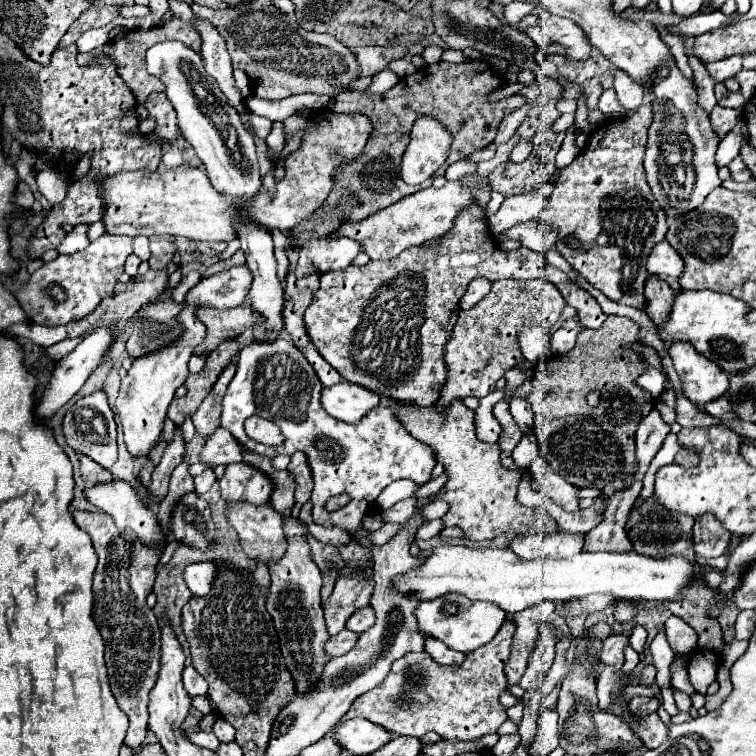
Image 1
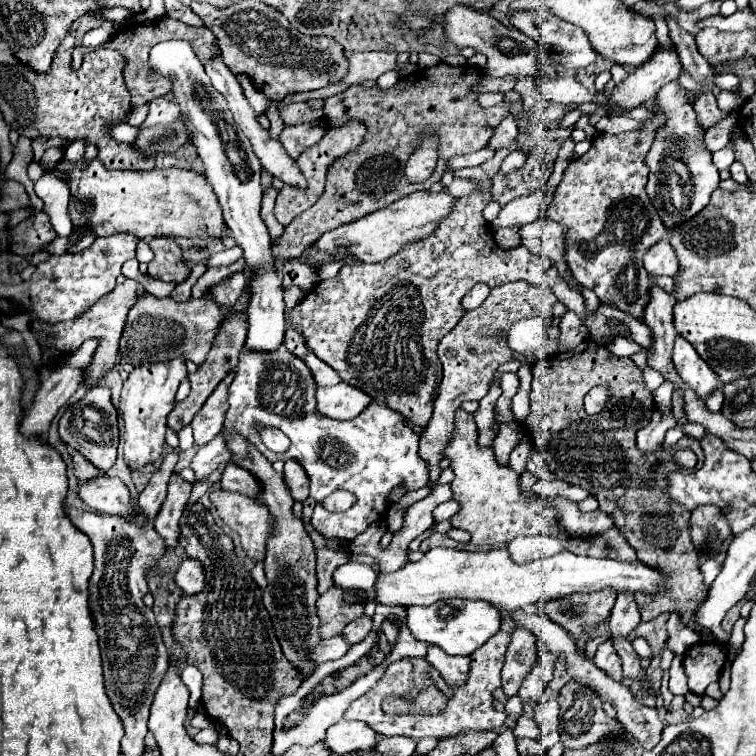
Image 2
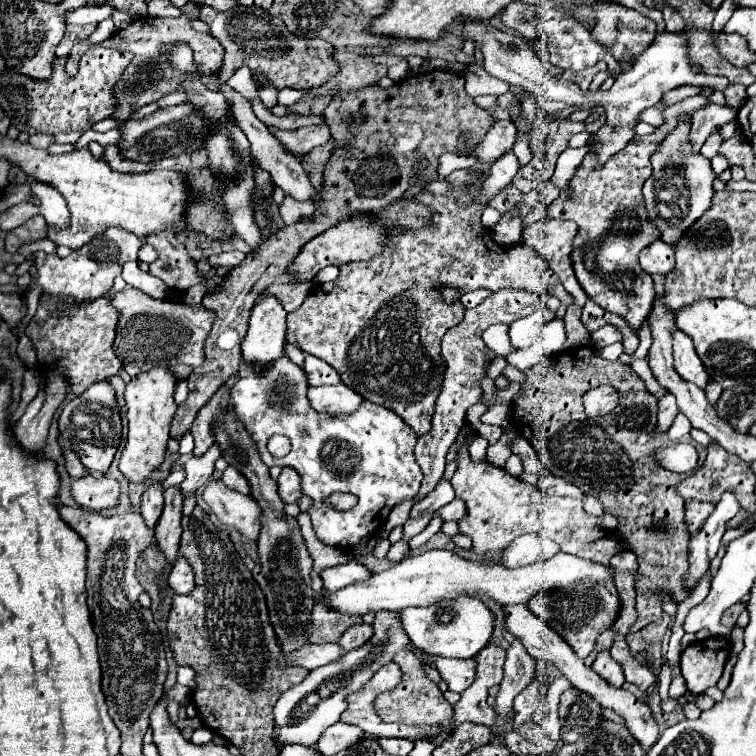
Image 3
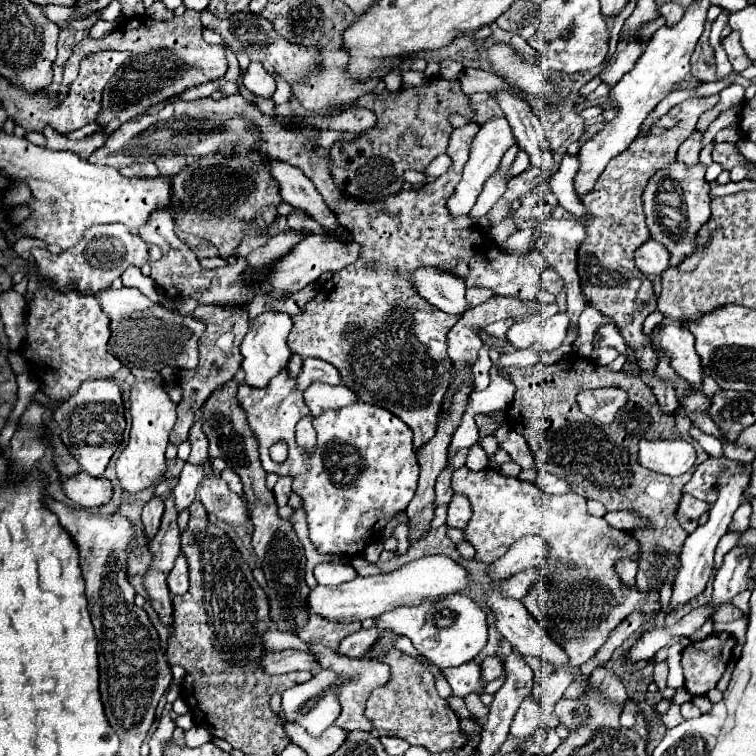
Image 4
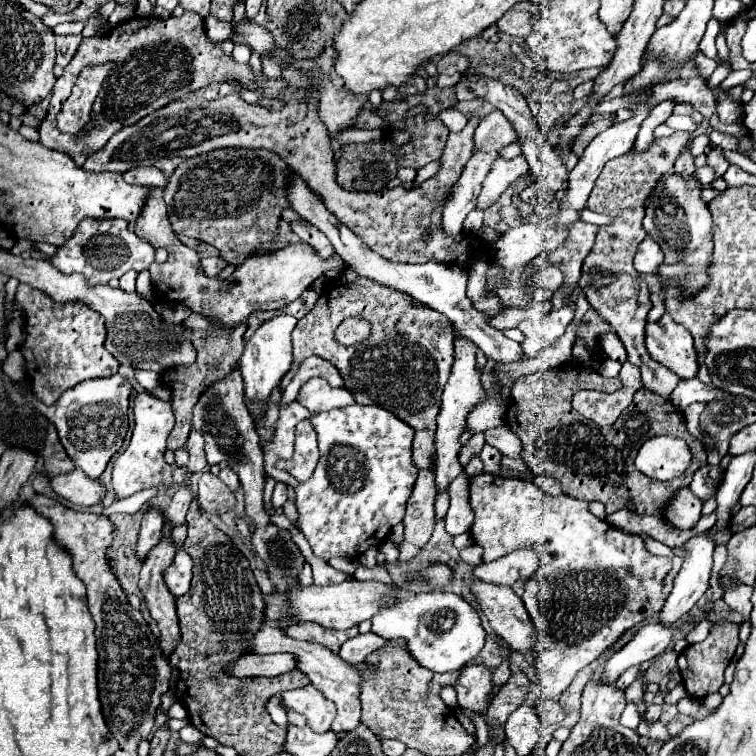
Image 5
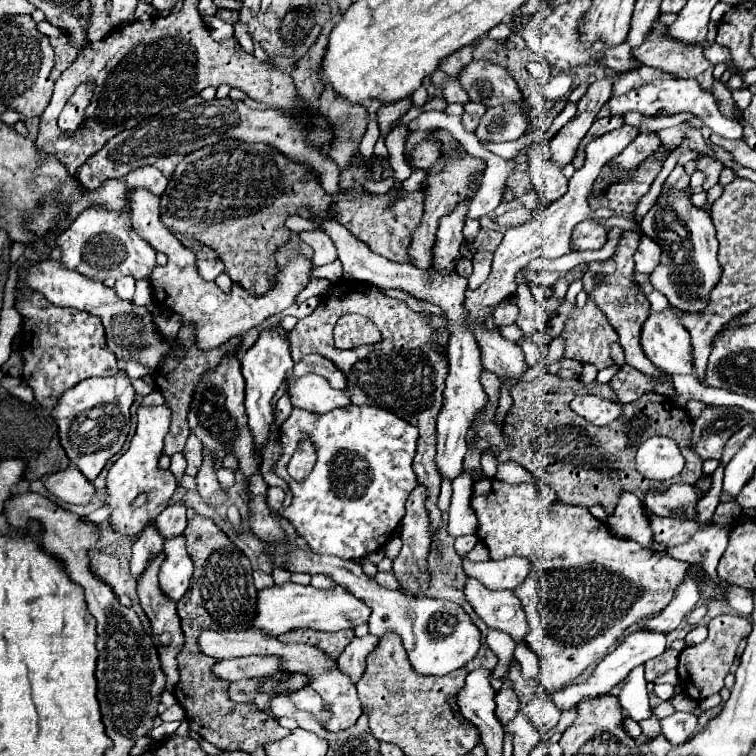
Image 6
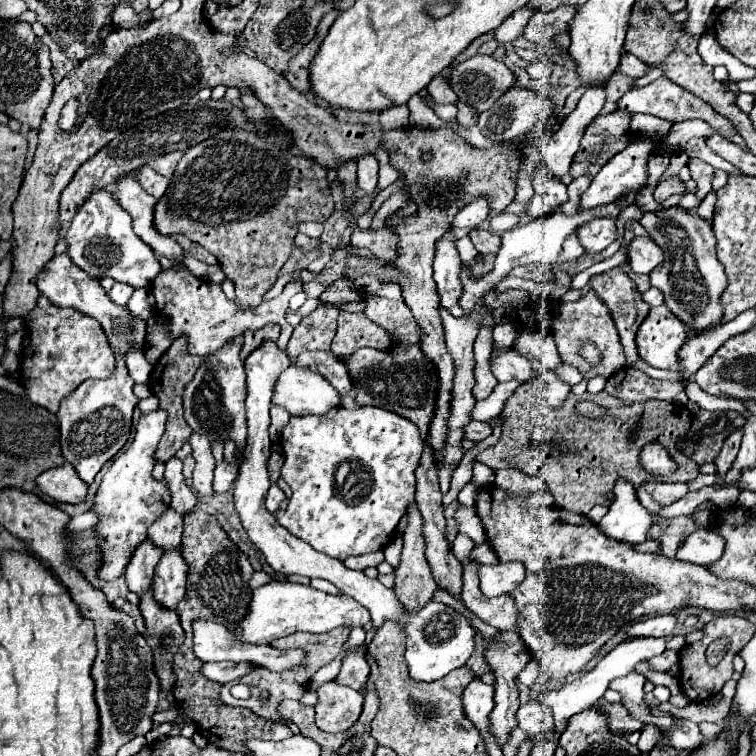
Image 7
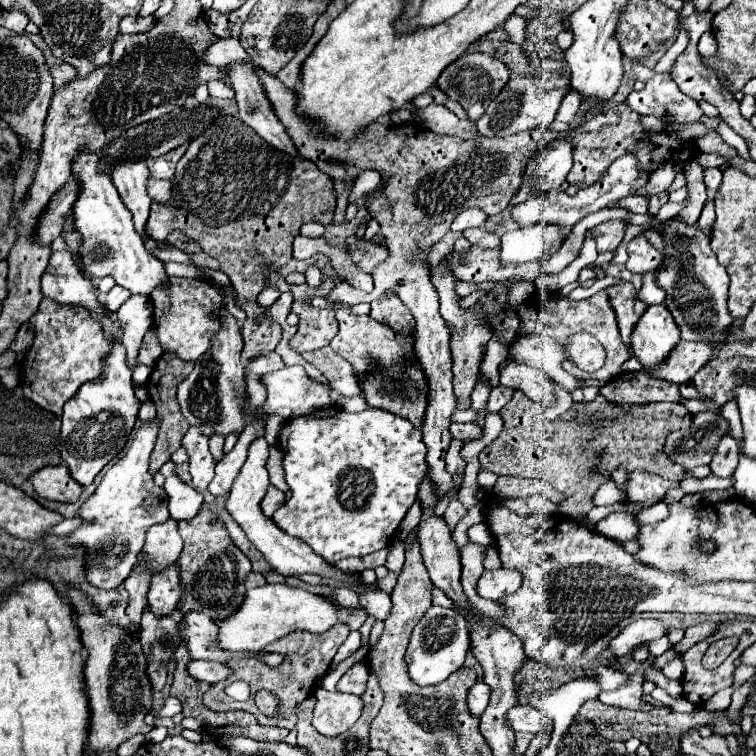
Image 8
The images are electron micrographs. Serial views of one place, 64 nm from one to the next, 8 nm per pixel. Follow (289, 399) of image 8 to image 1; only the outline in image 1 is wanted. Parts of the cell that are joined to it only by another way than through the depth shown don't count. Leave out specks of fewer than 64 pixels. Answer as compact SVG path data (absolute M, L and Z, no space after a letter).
M342 380L336 386L322 388L320 402L332 418L342 422L358 422L366 412L376 408L378 396L366 388Z

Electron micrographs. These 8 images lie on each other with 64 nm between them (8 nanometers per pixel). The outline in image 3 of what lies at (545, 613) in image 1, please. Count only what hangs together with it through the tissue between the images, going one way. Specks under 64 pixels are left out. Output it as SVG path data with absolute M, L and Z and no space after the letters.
M514 642L506 652L504 678L500 682L500 690L494 702L496 724L492 726L492 734L496 738L506 732L504 724L508 716L514 712L514 698L530 684L532 678L534 678L534 658L528 656L528 652L520 642Z

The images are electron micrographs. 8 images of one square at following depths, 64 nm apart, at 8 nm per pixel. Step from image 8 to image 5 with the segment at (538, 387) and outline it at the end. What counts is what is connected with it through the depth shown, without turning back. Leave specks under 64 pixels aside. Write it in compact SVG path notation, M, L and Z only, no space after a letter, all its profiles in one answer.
M290 174L288 176L288 200L292 204L292 208L304 218L308 220L312 226L316 226L318 230L322 230L326 234L326 238L332 242L336 254L344 260L346 268L352 268L358 276L370 278L382 286L400 290L408 296L412 296L414 300L424 302L426 306L438 310L440 314L444 314L454 328L466 336L468 340L472 340L488 360L494 360L496 364L510 364L510 362L520 362L522 360L522 346L510 338L506 338L500 330L492 328L486 320L486 316L482 312L478 312L470 298L466 296L466 282L468 282L468 270L462 270L454 264L446 266L446 264L438 264L438 262L428 262L428 264L396 264L390 262L386 258L382 258L380 254L372 252L358 236L354 236L350 232L350 228L344 228L344 224L340 224L336 220L336 216L332 216L332 212L328 212L322 204L322 200L308 188L308 184L298 176L298 174Z

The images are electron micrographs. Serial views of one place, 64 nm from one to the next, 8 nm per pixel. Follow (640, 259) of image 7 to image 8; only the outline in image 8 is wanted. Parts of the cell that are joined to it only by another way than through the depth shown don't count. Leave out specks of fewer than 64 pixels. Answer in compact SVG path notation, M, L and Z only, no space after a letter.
M644 234L634 236L634 238L628 242L626 252L628 252L626 268L628 268L630 272L644 274L644 272L654 270L654 268L658 266L658 262L660 262L658 250L648 242L648 238L646 238Z

